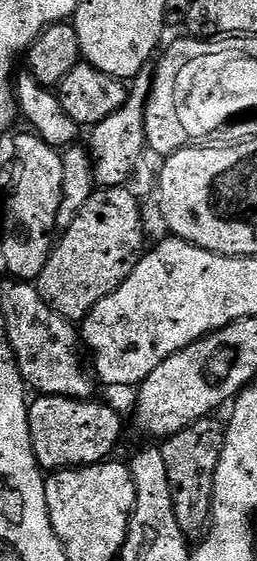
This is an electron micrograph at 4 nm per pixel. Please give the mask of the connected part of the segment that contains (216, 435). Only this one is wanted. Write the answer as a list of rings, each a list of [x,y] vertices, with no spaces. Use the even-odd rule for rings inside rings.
[[[213,416],[200,419],[196,423],[192,423],[192,427],[165,438],[160,445],[164,455],[164,467],[168,467],[168,487],[172,487],[172,511],[176,511],[176,523],[180,523],[180,531],[184,531],[187,538],[194,543],[201,541],[210,528],[210,516],[214,510],[216,467],[220,467],[220,455],[224,451],[226,442],[226,430],[223,422],[214,420],[218,419]]]

